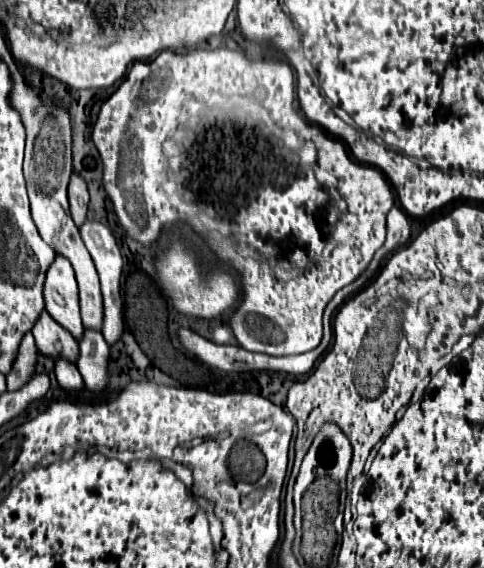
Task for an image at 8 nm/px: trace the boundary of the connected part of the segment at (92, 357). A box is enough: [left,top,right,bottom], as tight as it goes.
[77,331,109,393]

